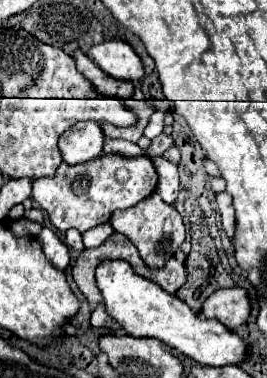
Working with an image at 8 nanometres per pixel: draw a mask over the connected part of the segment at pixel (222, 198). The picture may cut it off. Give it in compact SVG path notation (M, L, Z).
M216 193L216 209L222 215L222 229L232 239L232 235L234 235L234 207L232 207L232 197L228 193Z

